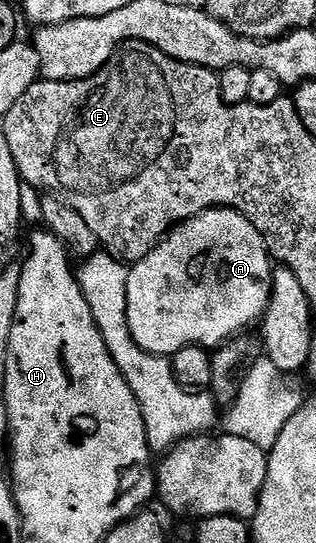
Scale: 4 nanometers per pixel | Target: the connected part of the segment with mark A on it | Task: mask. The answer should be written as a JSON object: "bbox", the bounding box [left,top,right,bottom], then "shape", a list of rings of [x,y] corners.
{"bbox":[127,209,273,358],"shape":[[[207,209],[203,213],[198,213],[196,217],[190,217],[187,221],[179,222],[155,248],[149,251],[149,255],[145,255],[145,259],[134,262],[130,266],[127,275],[129,331],[142,349],[156,353],[159,357],[170,358],[171,354],[181,351],[181,347],[189,347],[190,345],[202,345],[208,351],[214,350],[216,347],[224,345],[226,341],[230,341],[231,338],[250,330],[247,328],[254,321],[256,324],[262,318],[270,301],[272,270],[273,262],[267,255],[263,237],[257,231],[257,227],[253,227],[253,223],[249,223],[249,219],[245,219],[245,215],[241,215],[236,209]]]}

